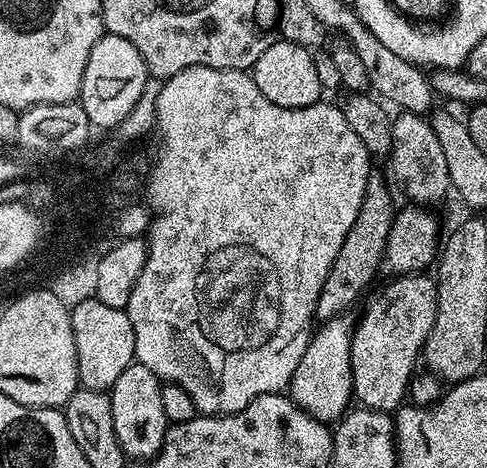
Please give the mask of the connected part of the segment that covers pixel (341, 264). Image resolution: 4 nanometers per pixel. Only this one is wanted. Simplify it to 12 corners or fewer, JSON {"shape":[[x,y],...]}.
{"shape":[[366,180],[315,318],[346,315],[384,263],[397,205],[384,180]]}

